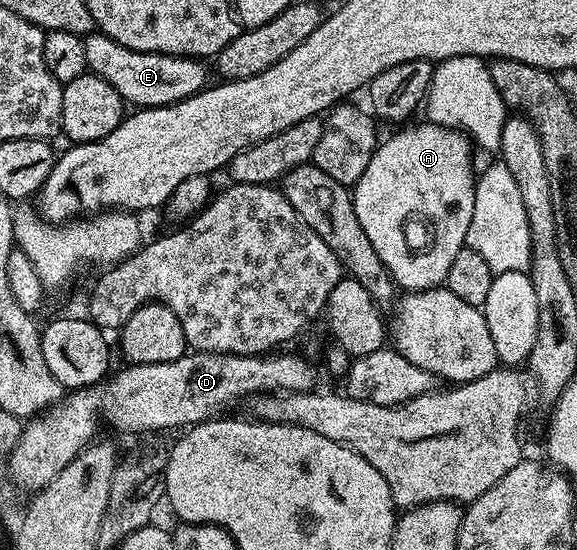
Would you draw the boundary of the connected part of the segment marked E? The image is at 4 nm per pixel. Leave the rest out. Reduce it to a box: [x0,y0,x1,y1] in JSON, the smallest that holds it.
[84,30,209,109]

